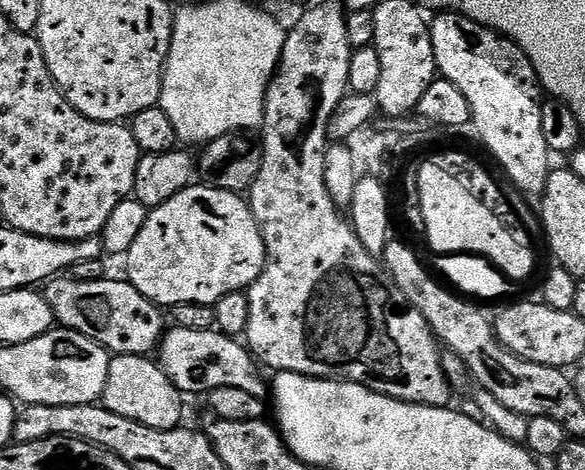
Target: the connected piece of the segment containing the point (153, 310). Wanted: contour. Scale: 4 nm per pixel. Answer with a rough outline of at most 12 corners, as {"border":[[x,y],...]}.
{"border":[[55,278],[61,327],[114,356],[149,357],[163,309],[128,279]]}

